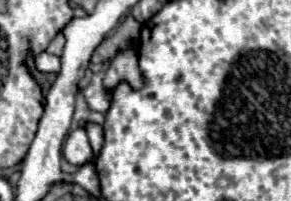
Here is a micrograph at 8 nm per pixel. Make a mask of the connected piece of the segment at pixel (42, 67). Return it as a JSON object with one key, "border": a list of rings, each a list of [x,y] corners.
{"border":[[[41,52],[35,56],[35,66],[43,74],[51,74],[51,72],[57,74],[61,68],[61,62],[59,62],[59,56],[53,56],[49,52]]]}

